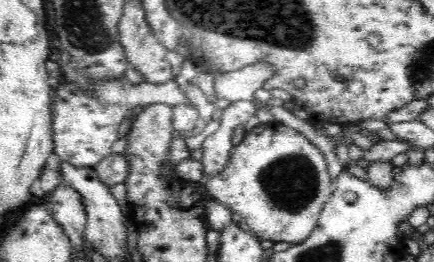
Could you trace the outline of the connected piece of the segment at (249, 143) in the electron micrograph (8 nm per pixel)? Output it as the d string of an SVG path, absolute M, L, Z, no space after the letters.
M276 120L245 132L244 139L232 148L226 167L204 186L212 198L237 212L243 220L242 225L261 240L290 242L293 245L303 242L315 230L320 214L336 188L319 148L295 129Z

